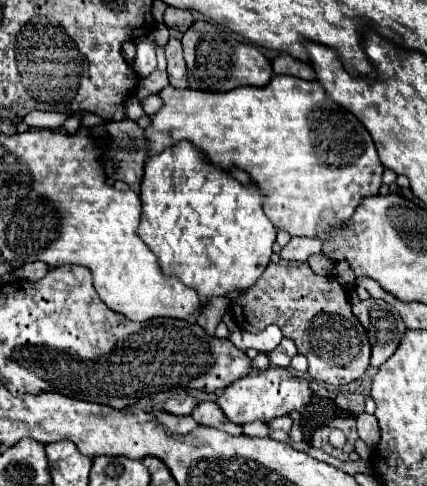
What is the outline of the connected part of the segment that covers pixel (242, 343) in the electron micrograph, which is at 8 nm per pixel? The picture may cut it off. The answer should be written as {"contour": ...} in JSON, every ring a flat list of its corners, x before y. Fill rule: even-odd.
{"contour":[[270,325,268,329,264,329,264,331,260,331,260,333,242,333,242,337,238,337,238,339,232,339,232,343,238,347,238,349,242,349,242,351,246,351,246,349,256,349,256,351,272,351,272,349,276,349,276,345,280,343,280,339,282,339,282,333,280,333,280,329,276,327,276,325]]}

